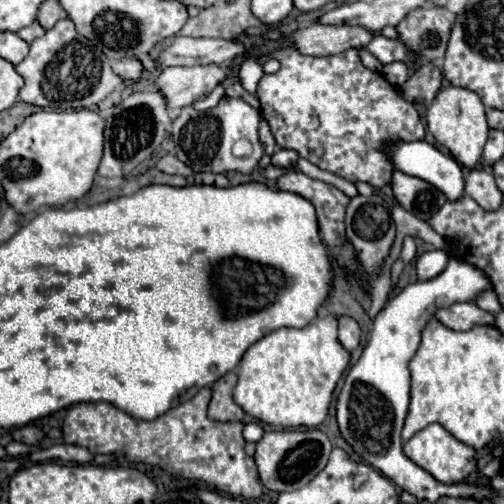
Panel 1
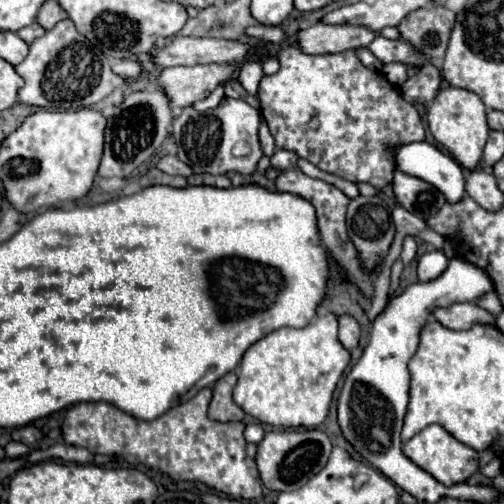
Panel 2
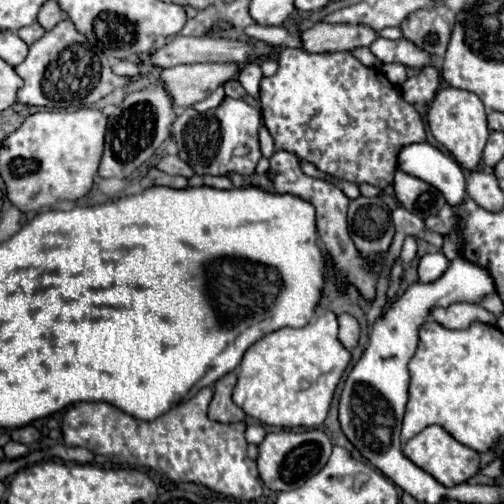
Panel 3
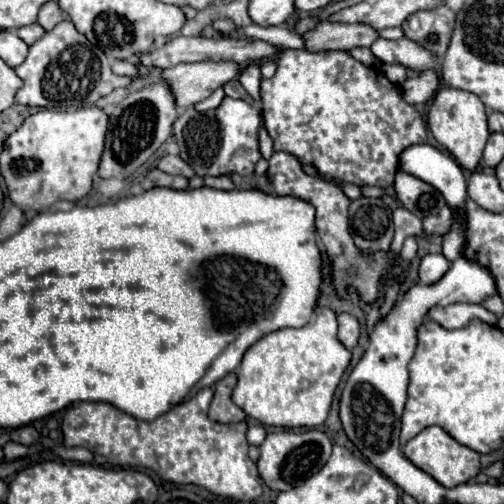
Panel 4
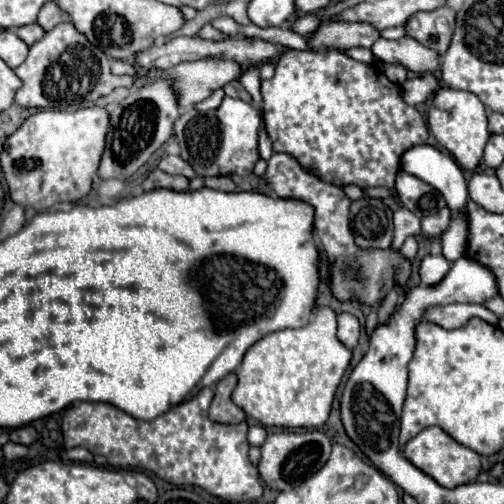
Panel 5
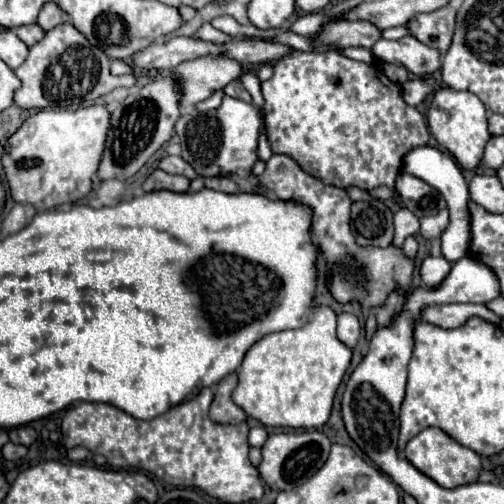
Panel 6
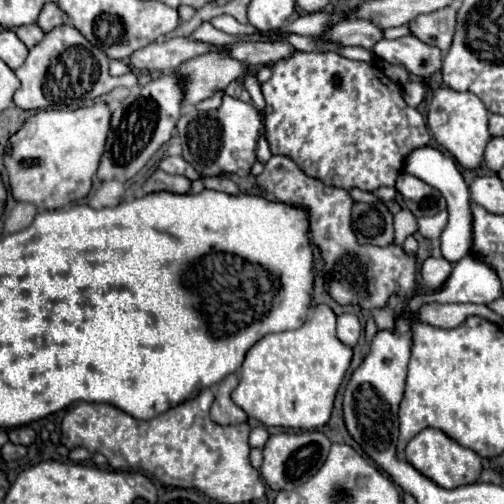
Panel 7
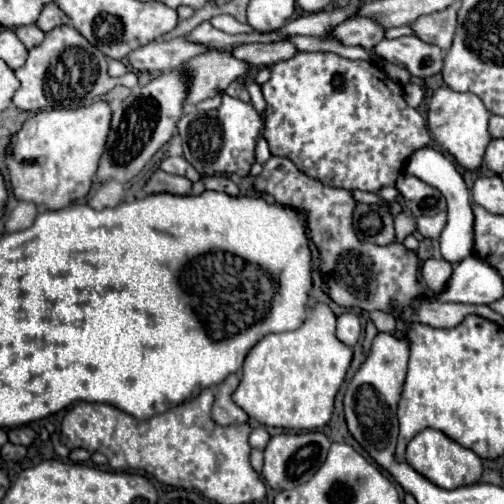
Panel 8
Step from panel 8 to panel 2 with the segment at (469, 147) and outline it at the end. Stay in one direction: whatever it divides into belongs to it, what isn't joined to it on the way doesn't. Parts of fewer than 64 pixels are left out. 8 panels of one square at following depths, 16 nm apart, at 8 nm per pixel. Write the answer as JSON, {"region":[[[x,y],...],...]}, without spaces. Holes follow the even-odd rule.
{"region":[[[456,86],[442,88],[426,112],[426,122],[428,122],[432,136],[442,146],[446,146],[450,150],[450,154],[456,158],[458,164],[462,164],[468,170],[476,168],[476,164],[482,158],[482,150],[488,140],[490,128],[486,124],[484,104],[474,92],[464,90],[464,88],[456,88]]]}

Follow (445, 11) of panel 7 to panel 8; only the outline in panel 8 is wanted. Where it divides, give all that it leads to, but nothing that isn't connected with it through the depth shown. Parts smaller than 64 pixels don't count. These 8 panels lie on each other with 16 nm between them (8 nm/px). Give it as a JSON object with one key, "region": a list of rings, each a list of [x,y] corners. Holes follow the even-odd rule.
{"region":[[[444,8],[434,14],[420,16],[416,22],[410,24],[414,34],[424,40],[426,44],[438,46],[442,52],[446,52],[452,46],[454,28],[456,28],[456,10]]]}

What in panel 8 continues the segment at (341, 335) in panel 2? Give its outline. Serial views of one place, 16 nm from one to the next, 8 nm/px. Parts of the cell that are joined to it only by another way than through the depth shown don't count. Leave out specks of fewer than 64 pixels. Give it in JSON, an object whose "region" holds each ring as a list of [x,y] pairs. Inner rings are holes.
{"region":[[[346,312],[346,314],[338,316],[336,336],[338,336],[340,342],[344,342],[346,346],[354,346],[360,338],[360,332],[362,332],[362,326],[360,326],[360,320],[358,320],[356,314]]]}

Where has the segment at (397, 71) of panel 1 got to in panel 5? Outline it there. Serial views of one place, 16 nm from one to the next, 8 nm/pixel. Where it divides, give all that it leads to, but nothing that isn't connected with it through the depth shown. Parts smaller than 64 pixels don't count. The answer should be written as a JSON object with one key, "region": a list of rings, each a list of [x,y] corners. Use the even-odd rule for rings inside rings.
{"region":[[[384,64],[382,70],[394,84],[402,84],[408,78],[408,70],[402,64]]]}

